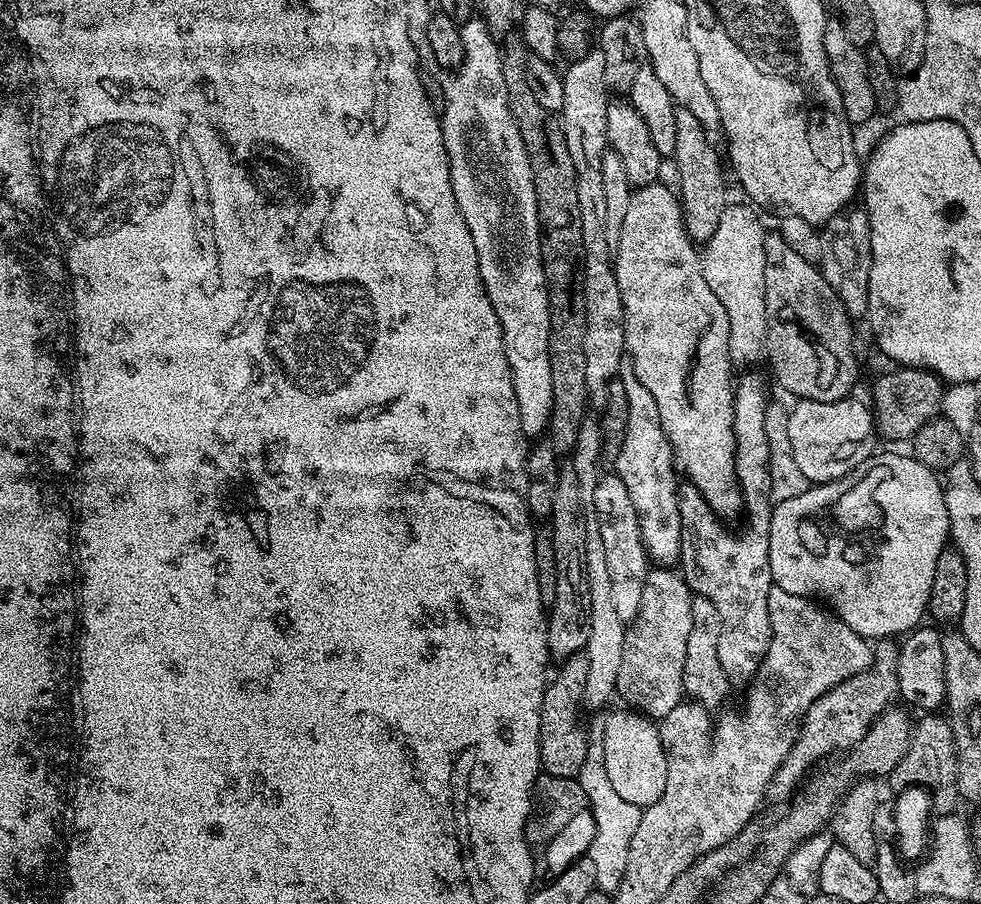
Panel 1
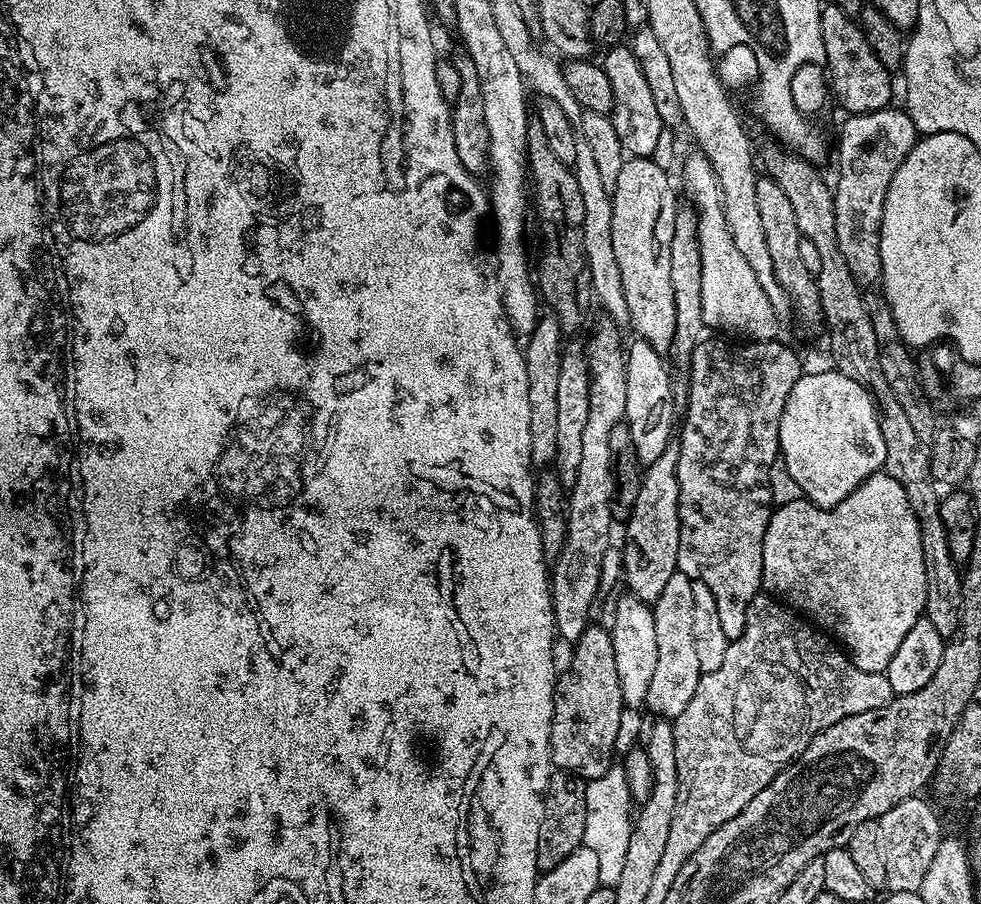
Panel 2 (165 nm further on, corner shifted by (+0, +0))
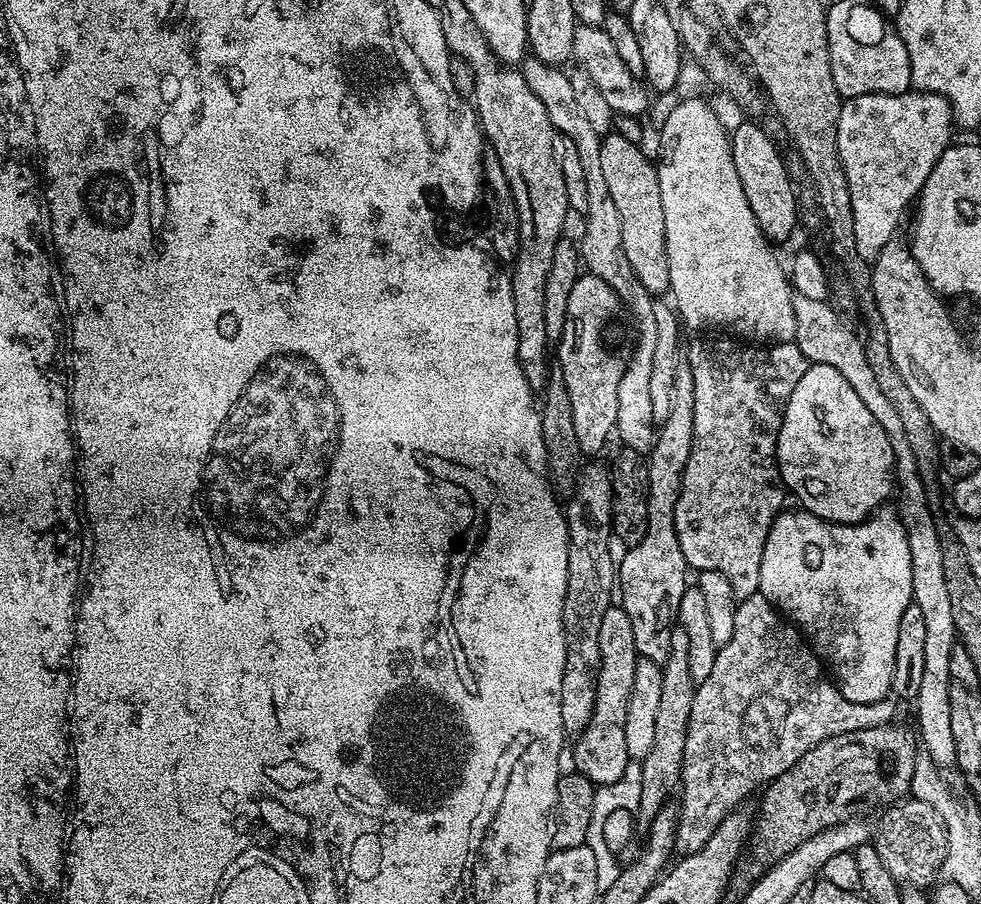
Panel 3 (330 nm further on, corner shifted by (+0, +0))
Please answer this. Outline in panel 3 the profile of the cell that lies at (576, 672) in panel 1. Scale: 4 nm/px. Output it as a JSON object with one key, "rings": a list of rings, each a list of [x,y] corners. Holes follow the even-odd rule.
{"rings":[[[611,606],[606,610],[599,629],[598,647],[601,668],[597,674],[596,705],[589,724],[578,736],[576,749],[572,752],[575,771],[590,778],[590,782],[597,786],[618,782],[618,778],[626,774],[626,766],[630,762],[626,750],[626,702],[630,702],[630,690],[634,690],[634,670],[638,657],[634,646],[634,626],[624,608]]]}

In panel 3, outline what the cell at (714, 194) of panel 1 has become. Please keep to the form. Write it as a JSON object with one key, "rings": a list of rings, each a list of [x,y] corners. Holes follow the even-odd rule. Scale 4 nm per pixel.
{"rings":[[[687,362],[674,373],[674,402],[666,422],[659,425],[652,451],[647,453],[648,525],[642,542],[627,549],[618,567],[618,604],[626,610],[634,626],[637,657],[664,665],[670,654],[670,634],[678,620],[684,589],[689,587],[690,569],[678,546],[674,526],[674,506],[682,486],[682,474],[694,446],[694,374]]]}

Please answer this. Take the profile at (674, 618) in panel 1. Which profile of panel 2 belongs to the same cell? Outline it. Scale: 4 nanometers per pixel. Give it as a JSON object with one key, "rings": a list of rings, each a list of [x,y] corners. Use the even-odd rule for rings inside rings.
{"rings":[[[679,570],[666,582],[662,594],[651,605],[654,614],[654,630],[658,637],[658,666],[654,678],[650,678],[650,690],[644,699],[647,711],[660,718],[674,718],[686,710],[694,690],[698,690],[701,670],[698,653],[694,647],[694,586],[692,580]]]}

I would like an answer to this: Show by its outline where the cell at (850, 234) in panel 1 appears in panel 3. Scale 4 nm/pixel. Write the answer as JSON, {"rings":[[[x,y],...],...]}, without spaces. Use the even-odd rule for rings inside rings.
{"rings":[[[909,90],[902,94],[862,94],[847,97],[838,114],[838,158],[844,167],[850,186],[850,210],[854,210],[854,246],[869,262],[876,260],[882,246],[897,233],[900,214],[919,197],[930,170],[953,143],[952,107],[945,96],[937,92]]]}

